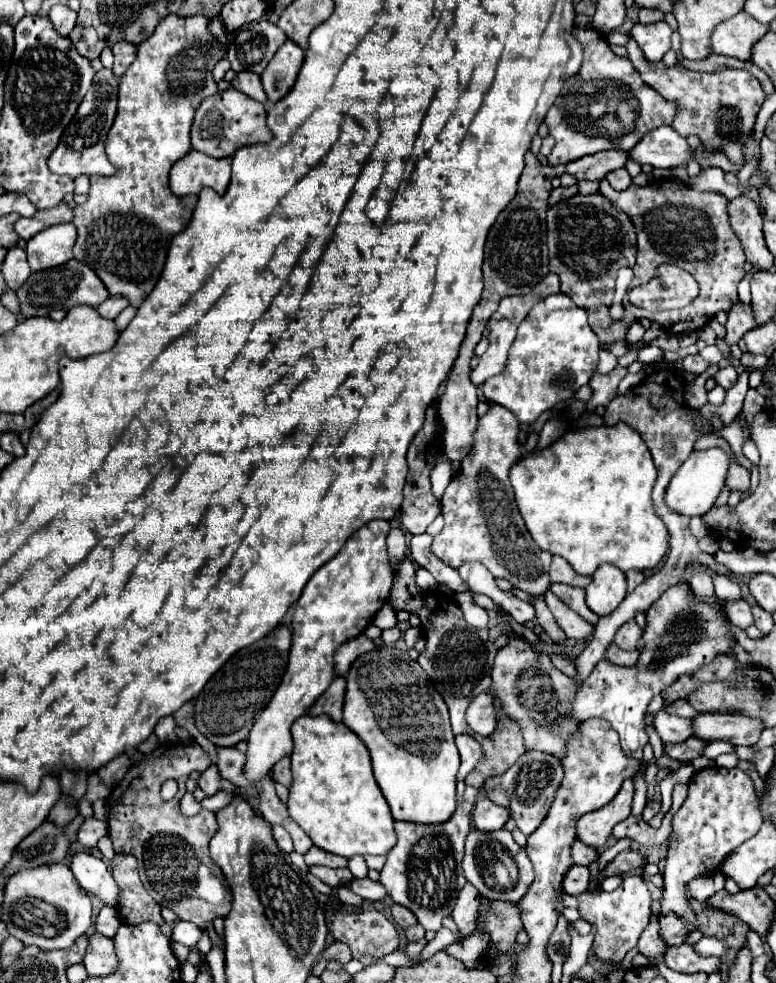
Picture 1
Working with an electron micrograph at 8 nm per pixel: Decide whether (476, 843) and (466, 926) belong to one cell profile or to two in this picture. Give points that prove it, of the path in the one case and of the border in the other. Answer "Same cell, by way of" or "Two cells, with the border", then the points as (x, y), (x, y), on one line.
Two cells, with the border (466, 882), (469, 882), (471, 885), (474, 885), (477, 888), (477, 891), (479, 891), (479, 893), (482, 895), (482, 898)

